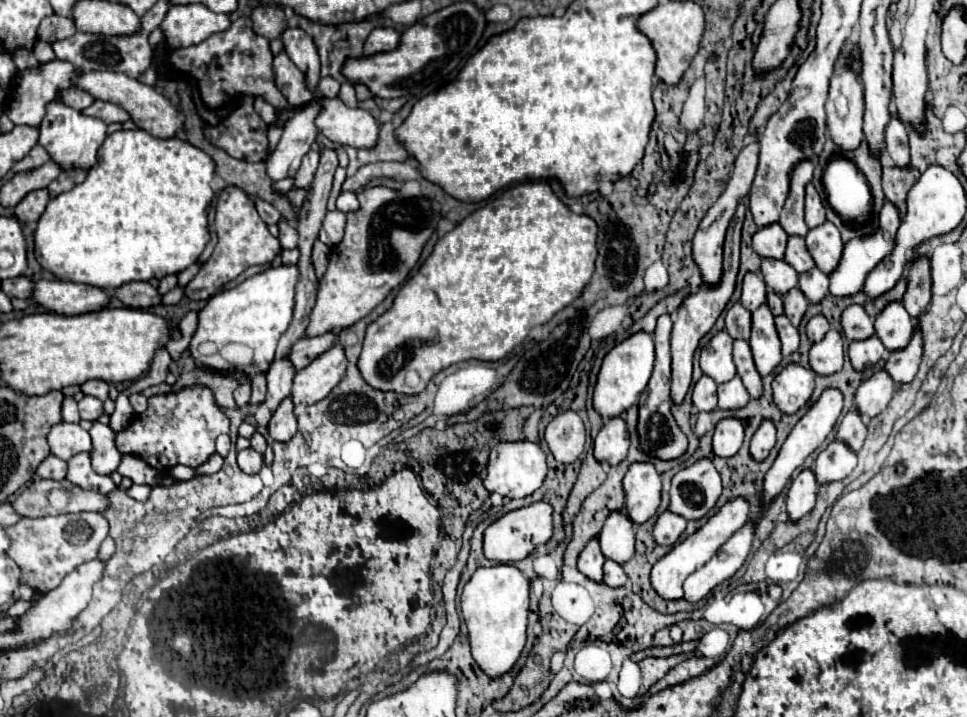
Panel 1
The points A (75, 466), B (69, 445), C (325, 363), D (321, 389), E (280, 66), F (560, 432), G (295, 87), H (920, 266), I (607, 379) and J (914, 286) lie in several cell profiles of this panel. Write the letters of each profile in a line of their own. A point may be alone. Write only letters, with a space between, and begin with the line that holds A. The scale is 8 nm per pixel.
A
B
C D
E G
F
H J
I

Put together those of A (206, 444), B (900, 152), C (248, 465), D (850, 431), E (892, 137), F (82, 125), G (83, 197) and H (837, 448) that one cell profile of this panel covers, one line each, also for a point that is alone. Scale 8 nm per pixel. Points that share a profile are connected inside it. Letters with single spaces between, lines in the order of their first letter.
A
B E
C
D
F
G
H

